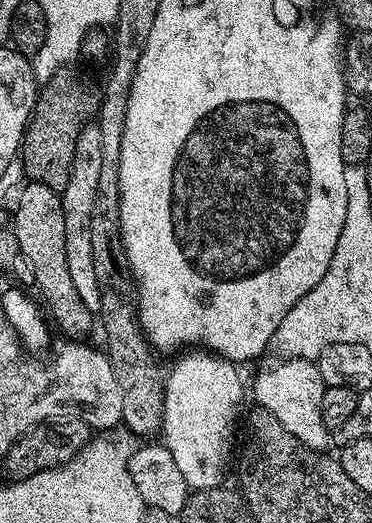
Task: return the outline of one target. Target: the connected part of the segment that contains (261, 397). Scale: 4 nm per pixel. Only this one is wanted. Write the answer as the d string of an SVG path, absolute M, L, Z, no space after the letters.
M290 357L277 360L277 365L264 369L256 377L256 382L251 382L250 393L256 396L255 404L261 409L270 411L306 447L317 450L327 450L330 430L322 417L323 393L325 383L320 374L319 364L307 361L301 357Z

